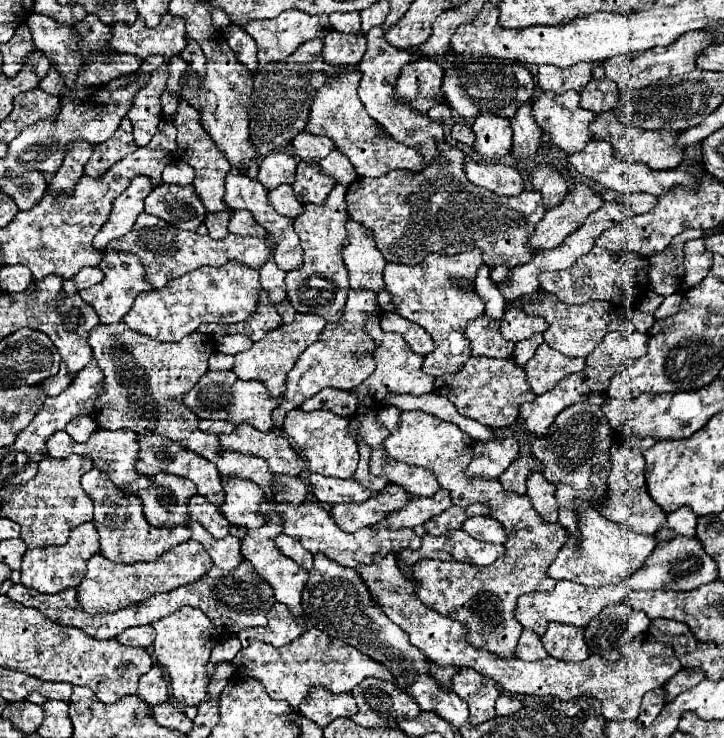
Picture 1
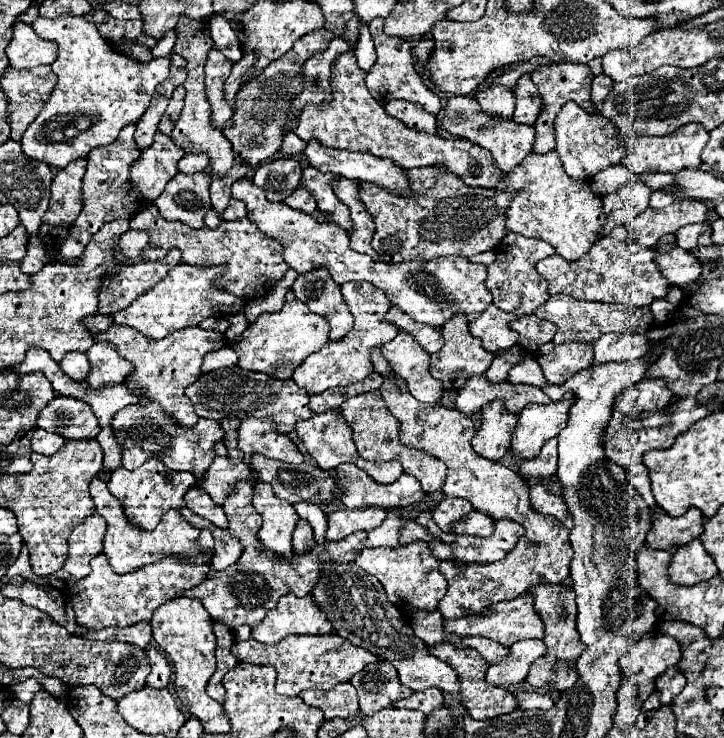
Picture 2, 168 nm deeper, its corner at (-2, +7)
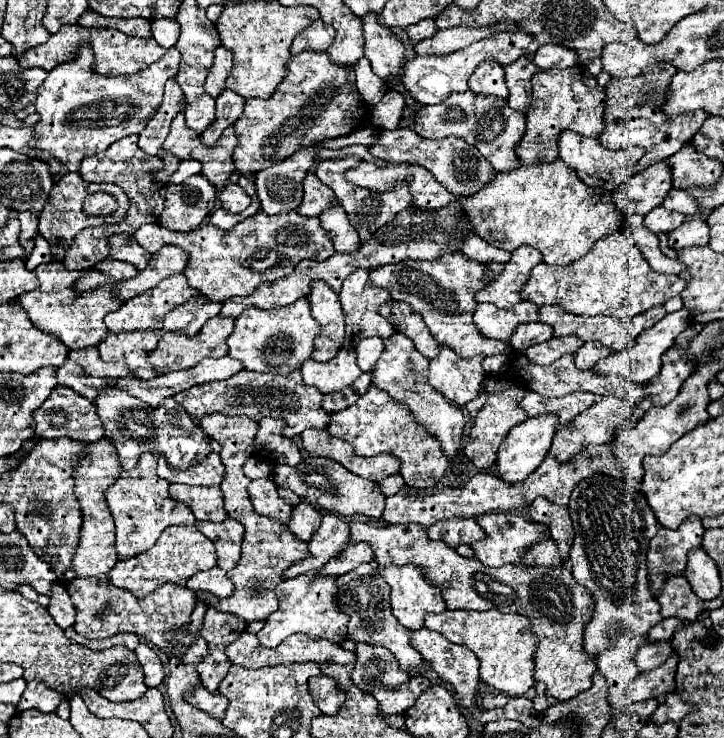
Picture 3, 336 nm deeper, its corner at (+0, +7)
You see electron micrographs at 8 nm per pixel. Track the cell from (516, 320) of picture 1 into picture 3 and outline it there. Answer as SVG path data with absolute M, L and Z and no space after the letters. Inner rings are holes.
M530 322L530 324L520 324L514 332L514 336L510 338L510 346L516 352L526 352L526 348L546 342L554 336L554 330L550 328L550 324L542 324L542 322Z

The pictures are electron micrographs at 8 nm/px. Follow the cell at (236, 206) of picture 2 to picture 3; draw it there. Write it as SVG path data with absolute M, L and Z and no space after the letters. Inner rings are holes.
M228 184L220 192L220 204L222 204L224 210L228 210L232 214L240 214L240 212L244 212L248 208L250 196L238 184Z

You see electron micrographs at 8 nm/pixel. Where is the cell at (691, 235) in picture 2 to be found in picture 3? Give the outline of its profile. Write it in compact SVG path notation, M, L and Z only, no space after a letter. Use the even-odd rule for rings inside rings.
M686 220L682 226L668 234L668 244L676 250L688 246L706 246L708 244L708 224L704 220Z

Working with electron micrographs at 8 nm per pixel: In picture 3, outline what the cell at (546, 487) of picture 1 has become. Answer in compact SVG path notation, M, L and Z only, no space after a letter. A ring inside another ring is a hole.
M538 498L532 504L528 504L528 514L530 514L532 522L540 522L540 524L548 526L550 536L558 544L558 552L560 552L562 560L568 560L568 552L570 552L572 538L574 538L568 508L552 504L550 500Z

